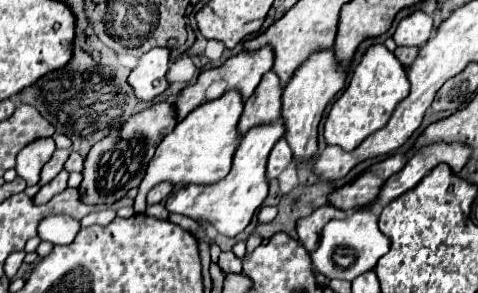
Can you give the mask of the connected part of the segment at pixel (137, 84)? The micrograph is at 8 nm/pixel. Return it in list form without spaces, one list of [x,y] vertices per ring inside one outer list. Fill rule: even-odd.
[[[155,47],[139,57],[137,67],[129,73],[127,83],[133,87],[133,93],[139,101],[151,101],[161,95],[169,81],[165,77],[169,69],[169,49]]]

